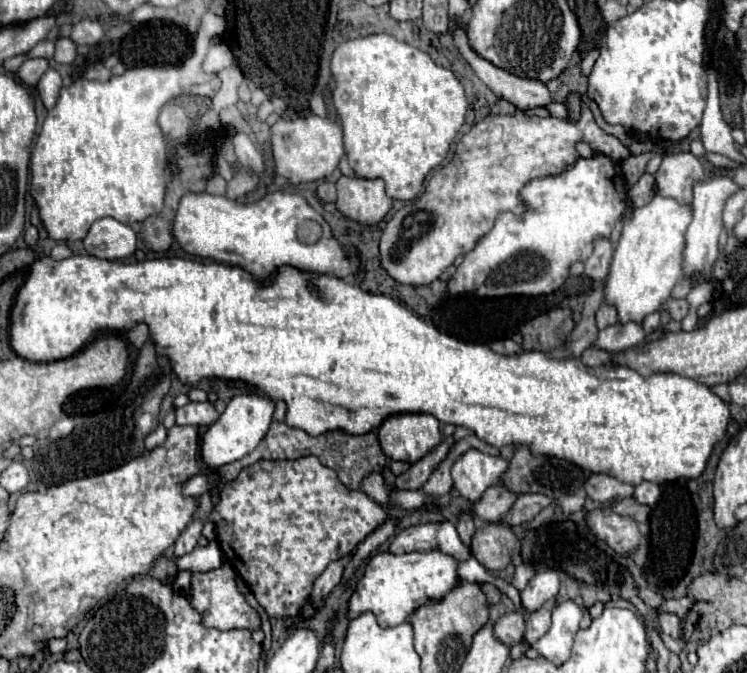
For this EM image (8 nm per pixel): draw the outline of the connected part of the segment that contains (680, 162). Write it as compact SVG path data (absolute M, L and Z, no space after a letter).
M690 152L668 154L656 172L656 192L674 198L678 204L692 204L692 190L696 182L704 182L706 170Z

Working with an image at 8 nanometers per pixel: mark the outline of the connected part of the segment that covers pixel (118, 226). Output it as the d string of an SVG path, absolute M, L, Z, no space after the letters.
M100 218L92 224L88 236L84 238L84 248L88 254L98 258L122 260L134 254L136 234L130 226L114 218Z

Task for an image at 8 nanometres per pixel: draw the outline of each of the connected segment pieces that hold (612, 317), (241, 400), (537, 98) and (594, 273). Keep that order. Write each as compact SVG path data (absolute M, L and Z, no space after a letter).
M602 304L602 306L598 308L598 312L596 312L596 326L602 330L602 328L612 326L612 324L616 324L616 322L618 322L616 310L614 310L612 306L608 306L608 304Z
M260 394L232 398L220 416L220 422L216 420L202 438L202 460L212 468L220 468L224 464L230 464L250 454L260 444L260 440L268 434L274 408L276 408L274 400Z
M458 28L454 32L454 40L462 56L468 60L476 76L498 96L514 104L518 110L532 110L532 108L544 108L552 102L550 90L542 82L524 80L518 76L512 76L504 70L498 70L494 64L480 58L470 46L464 28Z
M604 236L594 240L594 250L590 254L590 258L586 260L586 274L592 280L604 280L608 276L608 266L610 266L610 258L612 258L612 242Z

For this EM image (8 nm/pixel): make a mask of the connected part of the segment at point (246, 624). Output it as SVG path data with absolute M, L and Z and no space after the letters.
M224 564L222 568L210 570L210 572L196 572L192 574L192 590L188 594L190 606L202 614L202 624L208 628L218 630L234 630L234 628L246 628L246 630L258 630L262 626L260 614L246 602L246 598L236 588L236 574L230 564Z

